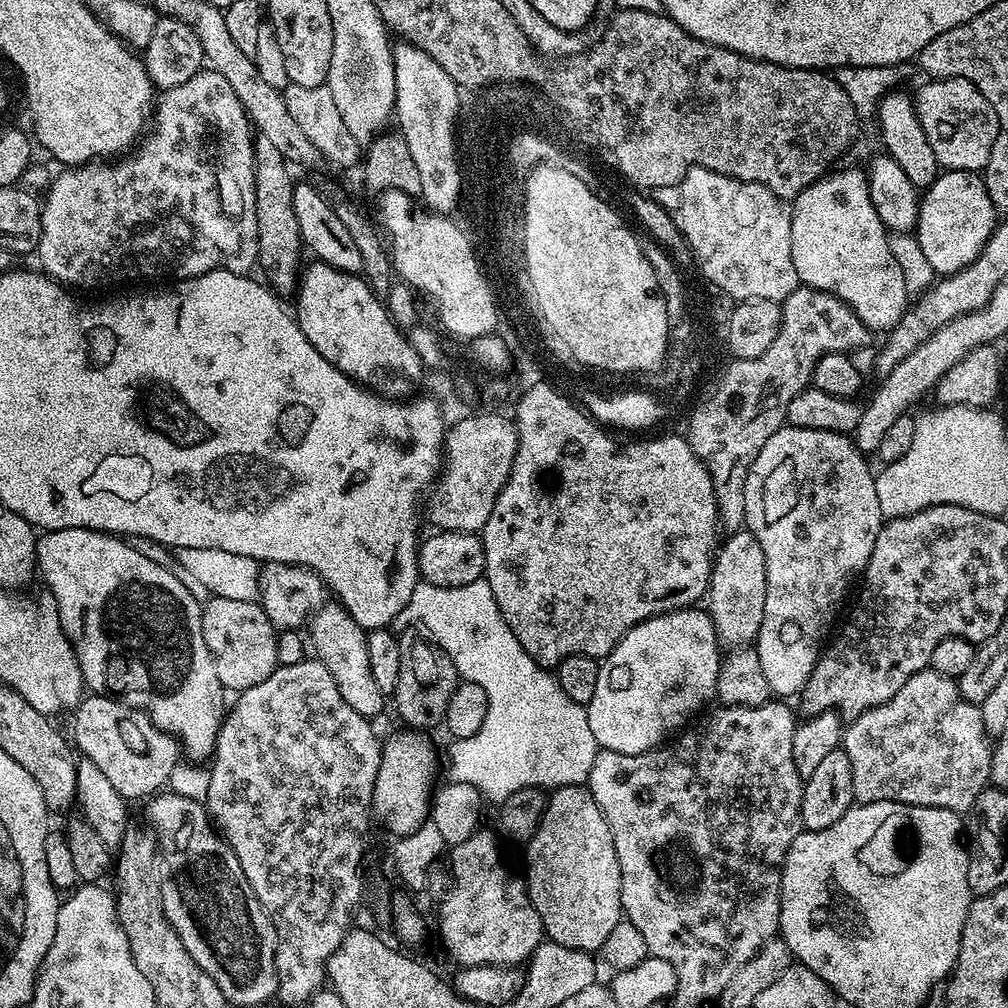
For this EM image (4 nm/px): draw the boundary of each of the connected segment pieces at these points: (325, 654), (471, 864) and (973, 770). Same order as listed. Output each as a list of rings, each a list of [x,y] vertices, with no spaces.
[[[339,602],[325,603],[324,607],[317,610],[311,617],[310,629],[311,628],[311,647],[312,644],[316,647],[315,655],[326,666],[326,670],[330,670],[330,674],[334,678],[334,682],[342,694],[342,698],[346,698],[347,704],[349,704],[352,709],[358,710],[358,714],[362,714],[369,718],[376,718],[376,715],[378,715],[384,708],[386,693],[382,690],[378,690],[378,686],[374,686],[374,674],[370,674],[370,658],[366,654],[365,629],[360,628],[358,622],[354,622],[354,618],[350,618],[350,614],[339,604]]]
[[[477,830],[464,842],[451,849],[452,888],[445,900],[439,901],[440,940],[444,948],[457,960],[457,965],[477,968],[487,964],[520,966],[531,957],[532,951],[545,939],[544,927],[528,897],[528,886],[523,879],[508,873],[496,849],[497,837],[491,831]]]
[[[931,670],[914,674],[882,706],[874,706],[845,727],[842,751],[850,758],[852,798],[856,804],[889,800],[919,808],[945,808],[967,813],[978,794],[990,784],[993,741],[984,729],[979,707],[960,697],[960,685],[953,677]]]

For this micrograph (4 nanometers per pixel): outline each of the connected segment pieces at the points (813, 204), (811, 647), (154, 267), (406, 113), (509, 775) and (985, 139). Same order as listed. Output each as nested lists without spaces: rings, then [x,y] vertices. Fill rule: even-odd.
[[[852,168],[845,172],[835,172],[802,190],[802,194],[798,194],[791,205],[794,270],[798,270],[801,285],[833,292],[839,300],[850,305],[854,314],[858,314],[860,321],[869,330],[891,330],[904,313],[909,311],[910,297],[902,278],[902,270],[890,254],[889,233],[874,210],[874,202],[870,202],[867,175],[863,171],[855,172]]]
[[[785,426],[779,428],[758,450],[758,458],[754,458],[754,466],[750,466],[750,474],[746,478],[746,486],[742,493],[744,499],[744,520],[747,531],[762,546],[766,558],[766,603],[763,607],[762,624],[759,626],[759,634],[754,641],[754,649],[758,654],[762,671],[768,681],[771,693],[784,697],[792,694],[797,695],[804,684],[808,681],[813,668],[819,660],[819,653],[823,645],[823,638],[832,622],[832,611],[843,598],[847,588],[848,579],[852,575],[863,573],[868,564],[870,554],[874,550],[874,542],[878,538],[885,519],[882,510],[878,506],[878,490],[873,469],[868,469],[865,453],[856,447],[853,437],[843,432],[831,432],[830,430],[818,430],[817,428],[793,428]]]
[[[201,70],[194,74],[194,78],[190,78],[190,82],[182,82],[182,86],[174,86],[173,88],[163,89],[159,93],[158,99],[154,104],[154,111],[150,116],[150,131],[146,138],[141,139],[123,158],[117,159],[115,162],[89,162],[83,166],[68,166],[63,169],[61,176],[57,175],[52,183],[46,189],[46,195],[42,200],[42,211],[40,217],[42,218],[42,238],[40,239],[40,246],[38,249],[38,257],[40,256],[39,267],[43,269],[47,275],[51,276],[53,280],[65,285],[73,286],[77,284],[80,288],[92,288],[95,284],[116,284],[119,280],[140,280],[143,276],[169,276],[172,282],[179,282],[181,280],[192,280],[195,276],[201,276],[207,272],[213,272],[219,268],[224,268],[227,272],[239,272],[241,274],[251,273],[258,264],[258,257],[260,251],[258,250],[258,218],[256,217],[256,199],[254,198],[254,156],[252,145],[254,143],[254,129],[248,119],[247,114],[244,113],[242,102],[238,102],[238,94],[234,94],[234,90],[230,86],[230,82],[226,82],[226,78],[222,78],[222,74],[213,72],[211,70]]]
[[[393,43],[392,61],[394,62],[394,90],[396,91],[394,120],[395,123],[400,123],[399,135],[404,137],[406,146],[410,146],[410,154],[414,157],[414,166],[418,166],[418,178],[422,178],[420,196],[422,200],[425,200],[423,203],[431,211],[439,214],[442,210],[452,208],[452,203],[456,198],[457,179],[455,164],[452,161],[451,142],[452,113],[455,112],[456,96],[452,84],[449,84],[449,76],[445,75],[442,66],[438,66],[438,62],[434,62],[434,58],[430,58],[430,54],[418,50],[416,44]]]
[[[481,578],[457,588],[417,583],[412,600],[402,616],[403,619],[417,620],[429,632],[425,633],[454,662],[457,673],[464,680],[486,690],[488,713],[482,722],[482,730],[468,740],[456,740],[448,756],[448,772],[452,775],[449,777],[455,783],[476,786],[488,802],[503,802],[526,787],[555,790],[571,784],[587,785],[598,751],[594,730],[590,730],[587,707],[566,698],[566,690],[562,690],[555,675],[536,664],[534,658],[522,650],[510,626],[506,626],[506,618],[502,618],[502,610],[498,610],[498,602],[487,580]]]
[[[929,79],[924,83],[928,84],[921,86],[920,93],[915,93],[914,105],[918,122],[922,124],[922,130],[930,142],[930,146],[934,146],[934,154],[938,158],[941,169],[979,173],[988,164],[990,150],[994,146],[994,138],[998,138],[1000,133],[994,106],[990,106],[990,102],[986,102],[986,98],[982,98],[980,91],[965,80]]]

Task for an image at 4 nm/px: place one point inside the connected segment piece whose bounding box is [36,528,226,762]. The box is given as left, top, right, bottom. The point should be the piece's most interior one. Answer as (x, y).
(137, 629)

